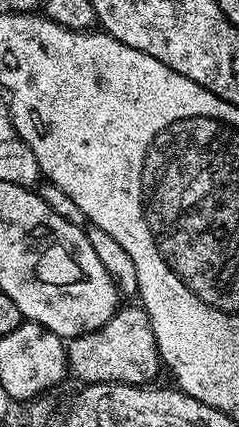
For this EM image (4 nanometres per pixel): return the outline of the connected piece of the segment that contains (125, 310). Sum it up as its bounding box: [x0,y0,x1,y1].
[68,305,162,386]

